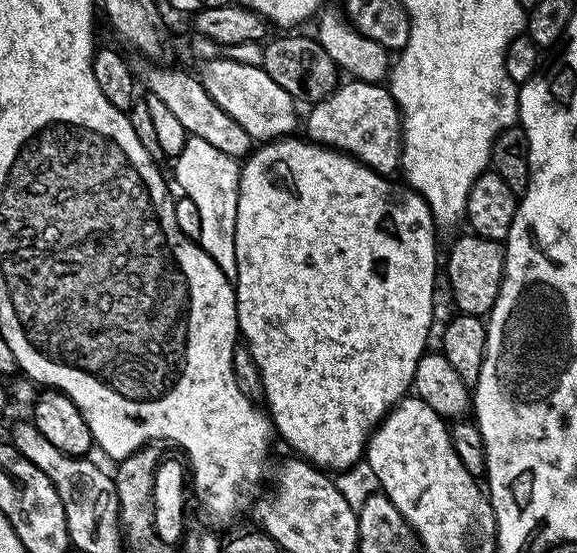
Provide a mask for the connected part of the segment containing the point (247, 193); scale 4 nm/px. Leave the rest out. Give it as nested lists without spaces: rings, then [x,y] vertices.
[[[293,135],[261,144],[243,158],[240,166],[238,219],[234,223],[234,255],[238,263],[234,278],[236,324],[239,336],[260,372],[260,382],[264,385],[262,397],[268,400],[266,409],[275,432],[279,436],[281,433],[285,443],[292,448],[289,450],[305,461],[311,461],[313,465],[328,471],[343,471],[365,456],[372,430],[396,404],[409,396],[415,379],[415,368],[429,348],[428,332],[432,329],[432,312],[436,309],[438,226],[432,220],[428,204],[407,184],[399,180],[392,181],[396,179],[389,179],[383,173],[375,173],[370,166],[347,153],[326,149],[307,139],[299,141],[298,138]]]

